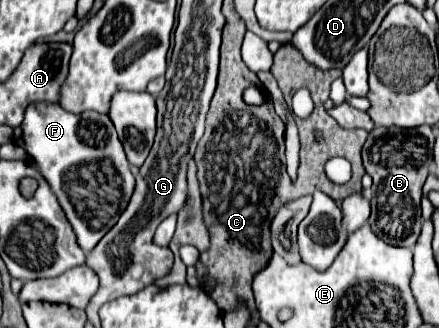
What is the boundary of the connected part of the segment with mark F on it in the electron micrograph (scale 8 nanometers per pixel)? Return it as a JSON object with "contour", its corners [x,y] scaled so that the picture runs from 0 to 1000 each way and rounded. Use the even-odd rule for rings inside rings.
{"contour":[[[75,314],[57,332],[57,363],[48,375],[48,442],[89,503],[93,534],[116,564],[130,595],[157,686],[171,704],[175,741],[194,771],[203,771],[230,723],[262,686],[267,662],[294,619],[294,601],[308,570],[308,540],[294,515],[294,491],[285,479],[280,442],[267,418],[267,399],[244,351],[221,338],[194,338],[185,351],[148,338],[134,314]]]}

